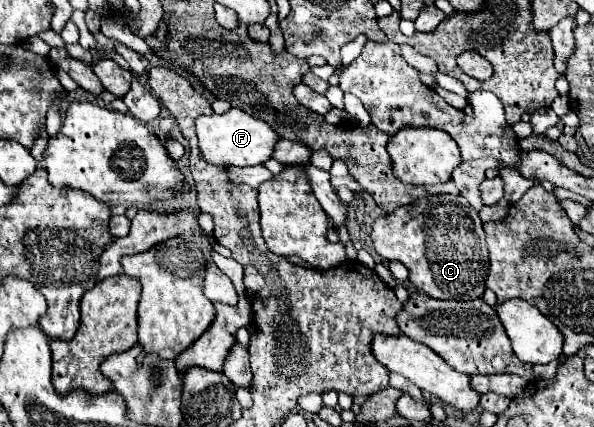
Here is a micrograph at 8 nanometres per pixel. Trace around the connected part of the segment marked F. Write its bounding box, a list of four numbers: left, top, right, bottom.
[196,109,280,165]

